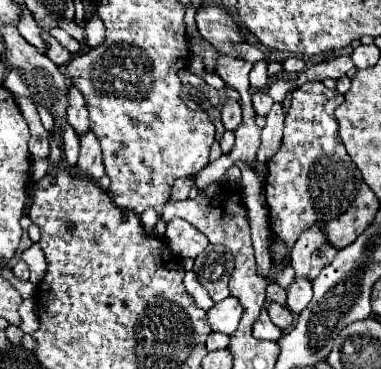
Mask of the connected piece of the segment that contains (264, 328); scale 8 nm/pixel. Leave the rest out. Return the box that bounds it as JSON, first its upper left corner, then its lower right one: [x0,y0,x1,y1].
[253,308,283,340]

